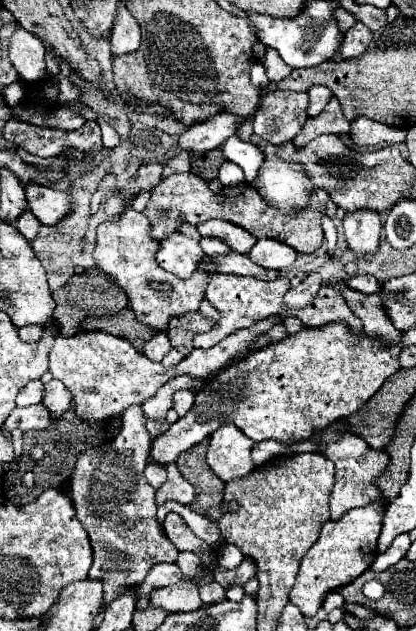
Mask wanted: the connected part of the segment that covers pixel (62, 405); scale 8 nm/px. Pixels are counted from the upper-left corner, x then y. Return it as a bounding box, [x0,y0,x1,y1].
[43,379,71,417]

